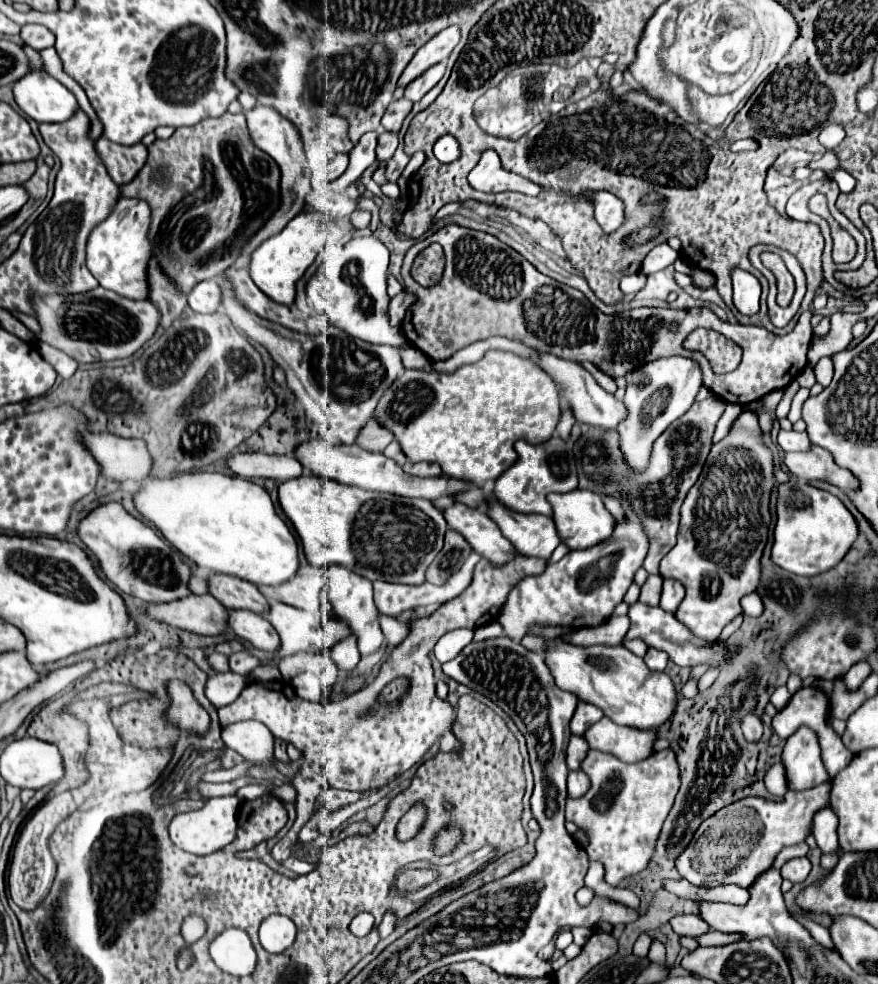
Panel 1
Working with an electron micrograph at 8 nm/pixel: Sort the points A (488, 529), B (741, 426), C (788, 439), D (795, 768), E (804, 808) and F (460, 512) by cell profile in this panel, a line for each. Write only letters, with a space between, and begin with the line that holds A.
A F
B
C
D
E

